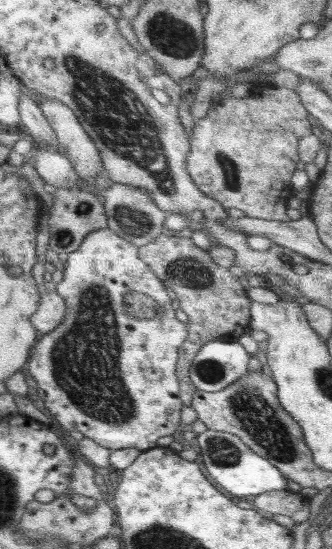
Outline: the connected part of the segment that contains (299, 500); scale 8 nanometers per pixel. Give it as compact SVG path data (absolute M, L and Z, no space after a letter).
M288 489L283 491L268 491L260 493L253 498L253 505L267 516L274 514L287 515L297 524L309 519L311 509L309 508L310 498L299 492L292 492Z

